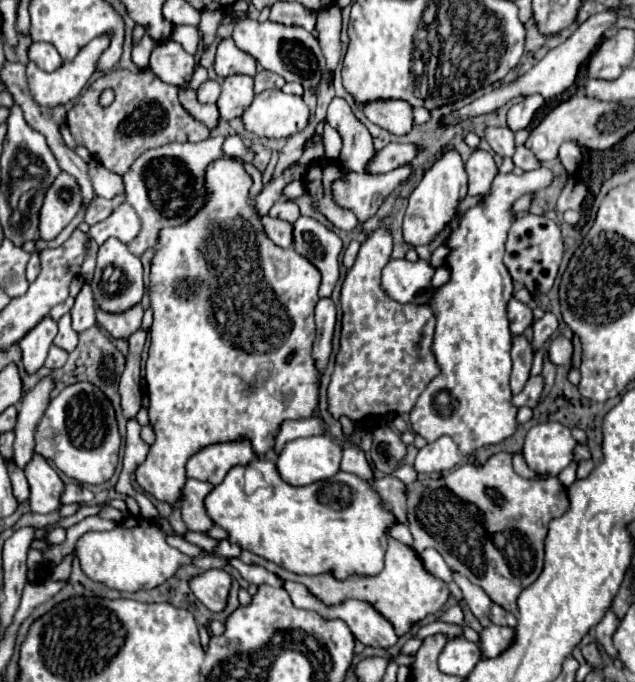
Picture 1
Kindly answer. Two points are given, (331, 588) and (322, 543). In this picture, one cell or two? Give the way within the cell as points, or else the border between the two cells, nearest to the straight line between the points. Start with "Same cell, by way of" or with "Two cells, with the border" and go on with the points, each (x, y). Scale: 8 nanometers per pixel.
Two cells, with the border (271, 563), (301, 575), (315, 576), (331, 572), (339, 581), (353, 575), (363, 577), (376, 576), (383, 569)

